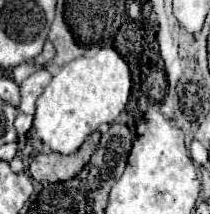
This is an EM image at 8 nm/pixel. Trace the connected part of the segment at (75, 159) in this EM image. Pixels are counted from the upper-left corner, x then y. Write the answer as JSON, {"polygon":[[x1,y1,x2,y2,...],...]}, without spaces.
{"polygon":[[94,131,84,145,72,153,72,155,60,155,60,153,38,153,30,161,30,175,32,179,40,183,60,183,76,177,82,167,90,161,94,149,98,147,100,133]]}

